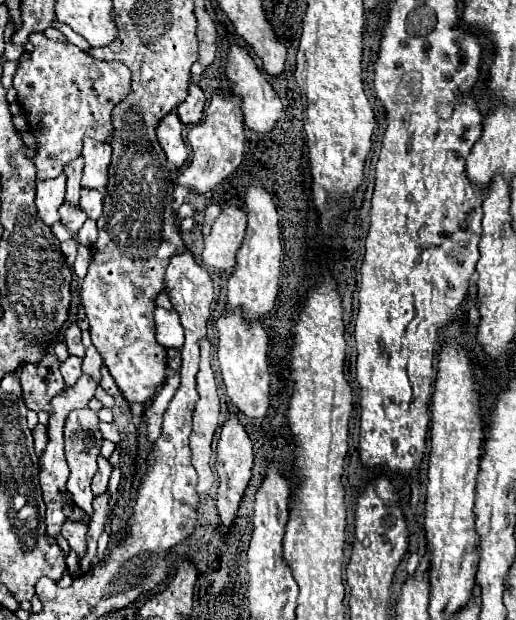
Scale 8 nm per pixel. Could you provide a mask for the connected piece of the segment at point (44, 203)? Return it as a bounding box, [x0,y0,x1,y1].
[36,174,66,224]

